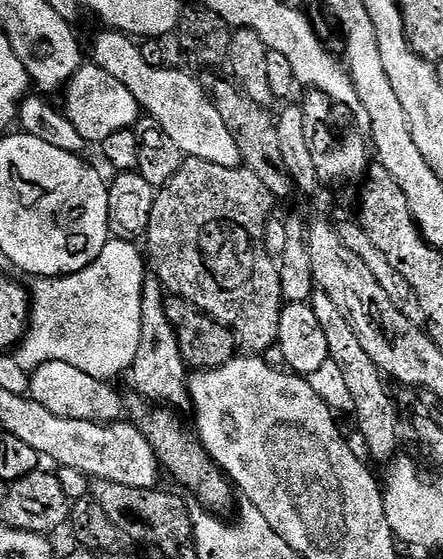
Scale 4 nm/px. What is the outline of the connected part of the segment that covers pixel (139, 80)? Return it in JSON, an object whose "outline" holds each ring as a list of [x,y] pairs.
{"outline":[[[115,31],[103,32],[92,41],[91,60],[99,69],[106,71],[114,79],[118,79],[118,83],[122,83],[122,87],[126,87],[130,91],[130,95],[134,95],[141,110],[160,125],[161,131],[179,147],[182,154],[206,159],[210,163],[218,163],[222,167],[231,169],[235,169],[241,164],[237,144],[234,143],[226,125],[222,123],[222,115],[218,115],[212,97],[204,94],[203,87],[190,74],[183,73],[180,69],[170,69],[171,67],[148,66],[142,59],[139,44],[131,36]]]}

